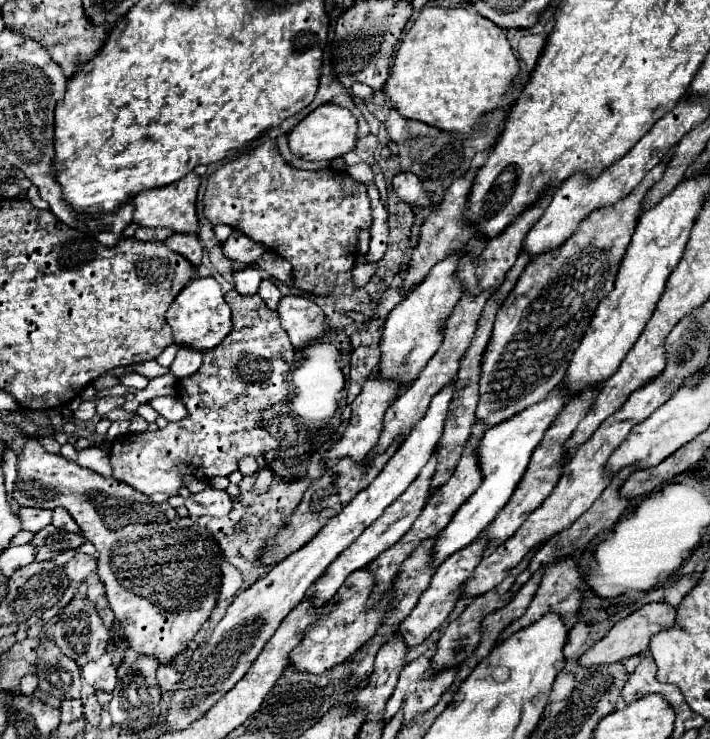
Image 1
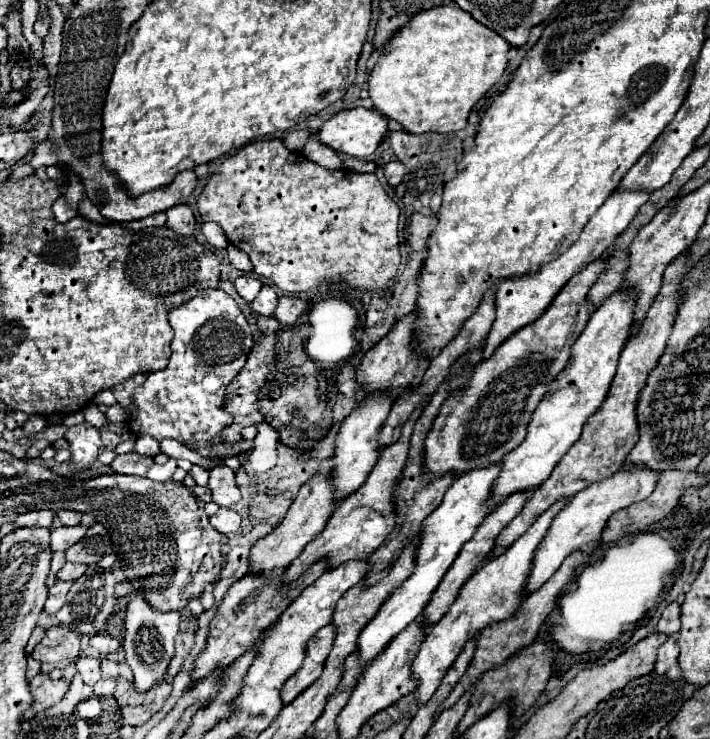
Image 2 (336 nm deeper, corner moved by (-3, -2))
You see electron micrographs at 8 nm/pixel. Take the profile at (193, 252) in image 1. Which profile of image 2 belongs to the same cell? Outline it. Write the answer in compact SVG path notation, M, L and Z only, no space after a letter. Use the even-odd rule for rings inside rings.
M178 204L176 208L170 208L166 212L168 222L166 226L174 232L180 232L182 236L192 236L196 228L196 218L192 214L192 208L188 204Z

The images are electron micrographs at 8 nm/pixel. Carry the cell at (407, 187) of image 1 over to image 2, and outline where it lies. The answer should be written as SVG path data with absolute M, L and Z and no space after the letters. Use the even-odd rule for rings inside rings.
M388 162L384 166L384 176L386 176L386 180L388 180L390 186L400 184L400 180L404 178L404 166L400 162Z

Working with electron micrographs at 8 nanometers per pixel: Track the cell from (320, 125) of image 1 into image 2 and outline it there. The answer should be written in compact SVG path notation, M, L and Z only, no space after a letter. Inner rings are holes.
M354 108L332 116L316 136L320 142L328 144L340 154L364 158L378 148L386 132L388 120L384 114L378 110Z

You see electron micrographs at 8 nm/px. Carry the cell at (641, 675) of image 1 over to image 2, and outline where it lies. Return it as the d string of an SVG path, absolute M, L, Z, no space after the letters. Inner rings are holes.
M668 638L660 648L658 648L658 662L656 662L656 674L668 676L670 680L676 680L680 676L680 666L678 666L678 642L676 638Z

